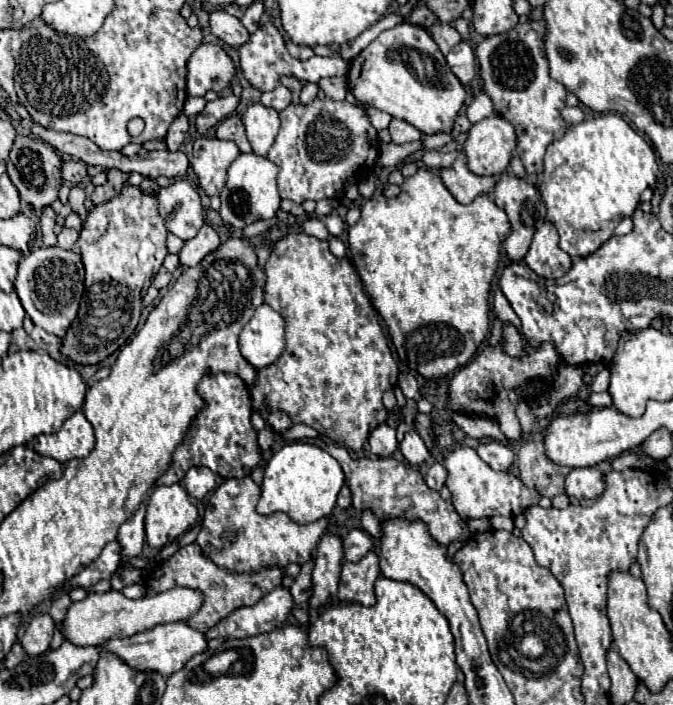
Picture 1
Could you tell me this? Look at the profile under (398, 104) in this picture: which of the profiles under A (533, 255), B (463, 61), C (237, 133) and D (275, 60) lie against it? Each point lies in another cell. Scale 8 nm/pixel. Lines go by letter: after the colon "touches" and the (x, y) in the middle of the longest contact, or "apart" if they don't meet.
A: apart
B: touches (453, 72)
C: apart
D: touches (346, 68)

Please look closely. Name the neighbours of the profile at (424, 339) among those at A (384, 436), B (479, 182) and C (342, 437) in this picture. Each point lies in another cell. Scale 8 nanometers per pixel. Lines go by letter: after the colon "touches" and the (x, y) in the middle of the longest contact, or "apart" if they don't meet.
A: apart
B: touches (453, 195)
C: touches (364, 288)

